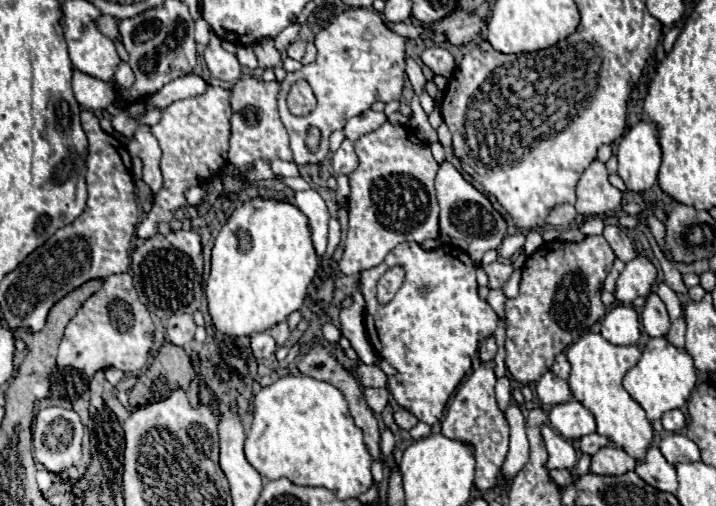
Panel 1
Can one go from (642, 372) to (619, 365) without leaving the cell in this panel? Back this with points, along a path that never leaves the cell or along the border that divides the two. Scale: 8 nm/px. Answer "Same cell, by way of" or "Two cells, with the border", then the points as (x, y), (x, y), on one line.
Two cells, with the border (641, 346), (642, 357), (636, 366), (626, 372), (623, 379), (623, 387), (640, 404), (646, 413), (646, 418), (652, 423)

